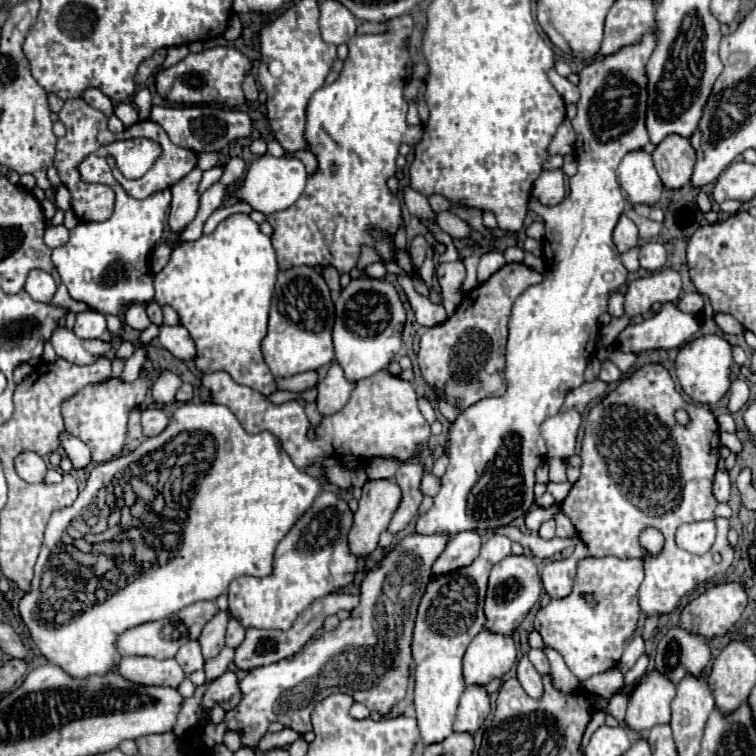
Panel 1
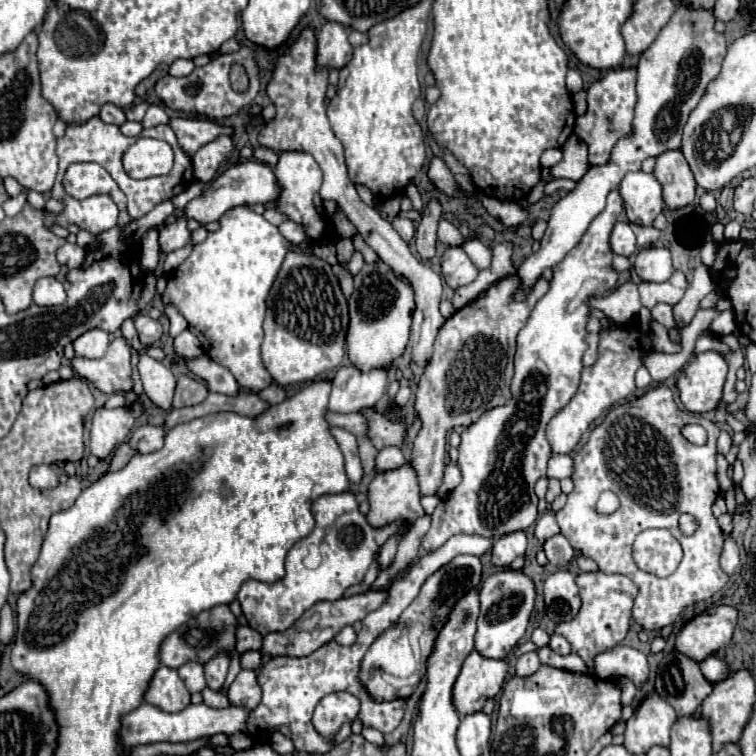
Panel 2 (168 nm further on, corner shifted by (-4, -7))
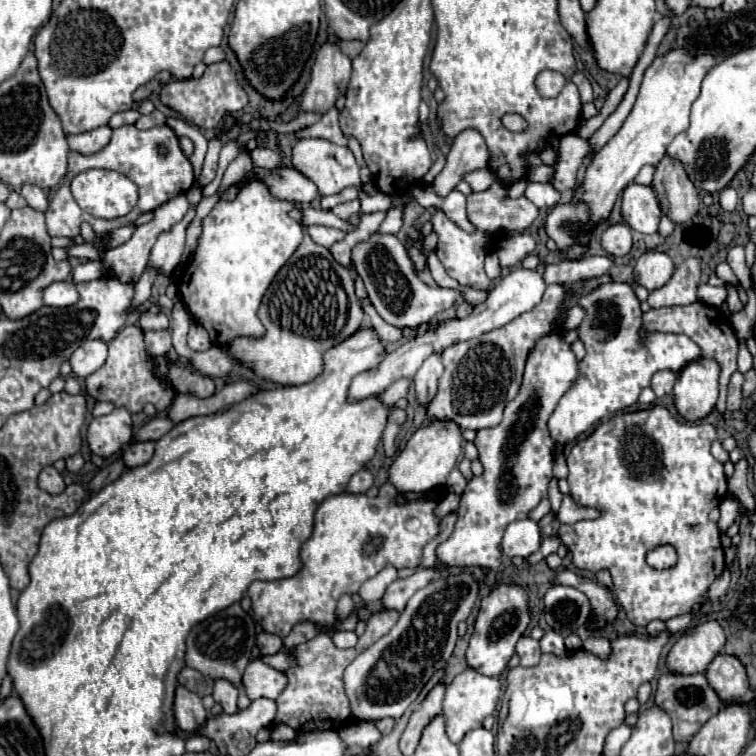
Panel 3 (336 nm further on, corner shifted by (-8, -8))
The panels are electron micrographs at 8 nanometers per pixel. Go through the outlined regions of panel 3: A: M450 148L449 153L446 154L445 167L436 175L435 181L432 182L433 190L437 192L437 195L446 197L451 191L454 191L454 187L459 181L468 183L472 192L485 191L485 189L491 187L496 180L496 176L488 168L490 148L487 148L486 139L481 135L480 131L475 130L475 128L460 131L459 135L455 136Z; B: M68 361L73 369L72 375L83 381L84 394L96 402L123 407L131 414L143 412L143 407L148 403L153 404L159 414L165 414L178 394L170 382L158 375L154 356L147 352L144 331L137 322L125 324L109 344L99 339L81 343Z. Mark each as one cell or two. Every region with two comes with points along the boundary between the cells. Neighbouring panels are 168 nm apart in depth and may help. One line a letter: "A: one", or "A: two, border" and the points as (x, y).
A: two, border (487, 168), (469, 170), (461, 178), (462, 180)
B: two, border (108, 344), (105, 361), (83, 381)

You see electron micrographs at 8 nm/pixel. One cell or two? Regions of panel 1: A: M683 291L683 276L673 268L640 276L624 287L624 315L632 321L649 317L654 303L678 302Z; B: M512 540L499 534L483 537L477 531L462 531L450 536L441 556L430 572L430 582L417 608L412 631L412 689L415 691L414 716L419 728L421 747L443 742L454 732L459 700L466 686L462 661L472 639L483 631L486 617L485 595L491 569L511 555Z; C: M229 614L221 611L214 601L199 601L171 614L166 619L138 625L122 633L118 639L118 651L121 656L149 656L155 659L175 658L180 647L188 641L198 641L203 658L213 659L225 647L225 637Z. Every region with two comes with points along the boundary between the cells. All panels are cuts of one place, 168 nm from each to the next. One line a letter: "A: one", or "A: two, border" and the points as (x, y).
A: one
B: two, border (484, 537), (477, 556), (467, 566), (459, 567), (430, 580)
C: two, border (220, 610), (202, 628), (198, 640)

